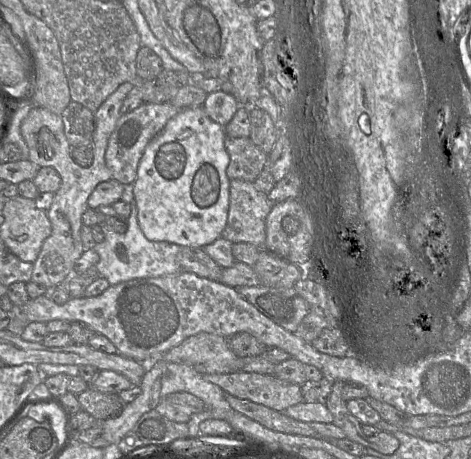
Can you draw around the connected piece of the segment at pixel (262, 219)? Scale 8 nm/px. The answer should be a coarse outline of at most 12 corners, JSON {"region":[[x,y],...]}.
{"region":[[230,180],[222,237],[265,249],[273,202],[253,182]]}

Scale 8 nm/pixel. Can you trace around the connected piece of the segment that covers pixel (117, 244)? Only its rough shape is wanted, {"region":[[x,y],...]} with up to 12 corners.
{"region":[[133,184],[127,230],[101,226],[98,274],[115,285],[181,272],[182,246],[150,241],[138,223]]}

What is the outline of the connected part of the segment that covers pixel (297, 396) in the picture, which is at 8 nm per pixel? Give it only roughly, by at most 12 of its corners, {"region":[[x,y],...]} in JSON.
{"region":[[250,372],[203,375],[225,393],[278,412],[301,385]]}

